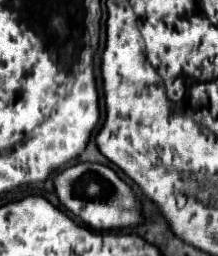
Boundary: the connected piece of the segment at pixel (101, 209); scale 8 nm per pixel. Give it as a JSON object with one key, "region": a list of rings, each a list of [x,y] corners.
{"region":[[[78,163],[54,179],[56,193],[60,197],[60,203],[76,217],[80,217],[88,227],[98,231],[110,231],[110,229],[126,229],[126,227],[138,227],[144,223],[142,203],[130,189],[126,181],[122,181],[114,169],[100,165],[100,163]]]}

